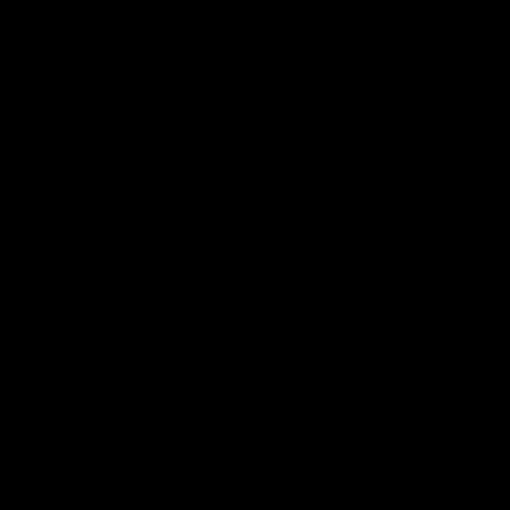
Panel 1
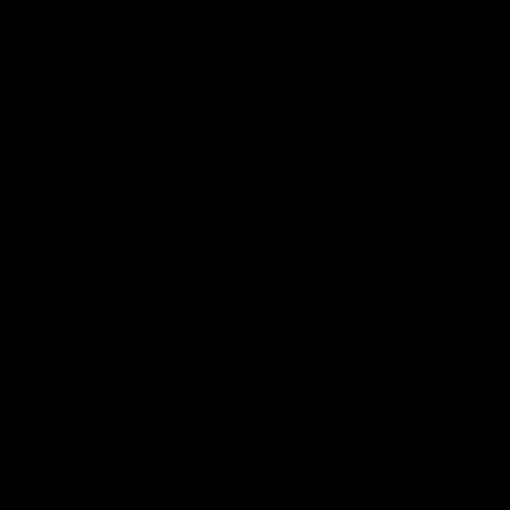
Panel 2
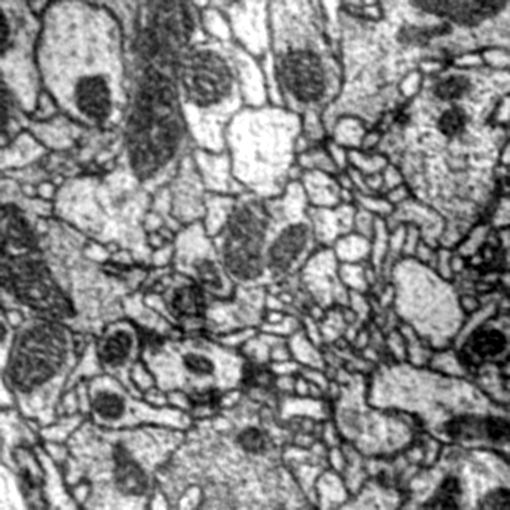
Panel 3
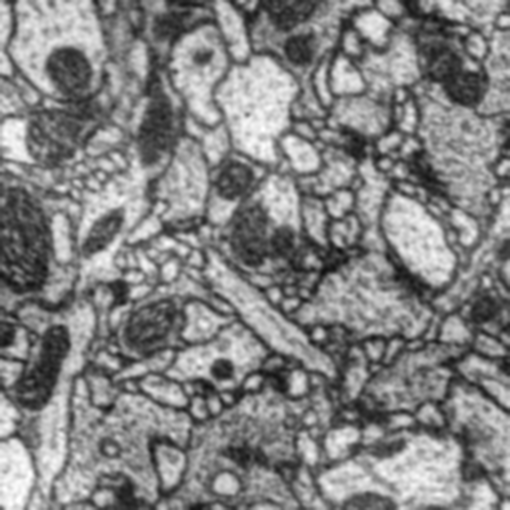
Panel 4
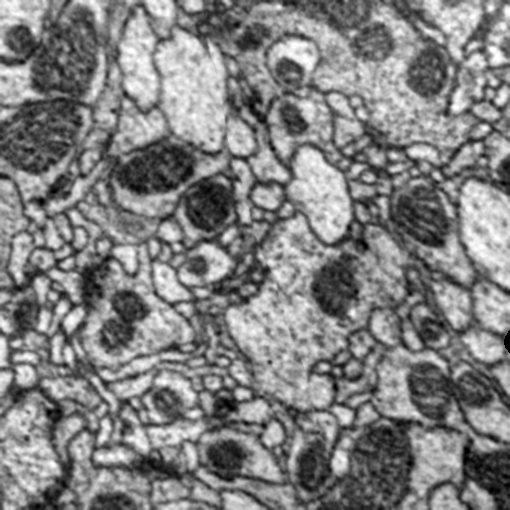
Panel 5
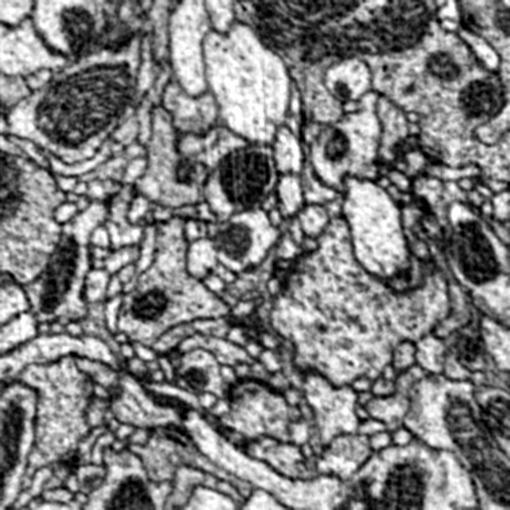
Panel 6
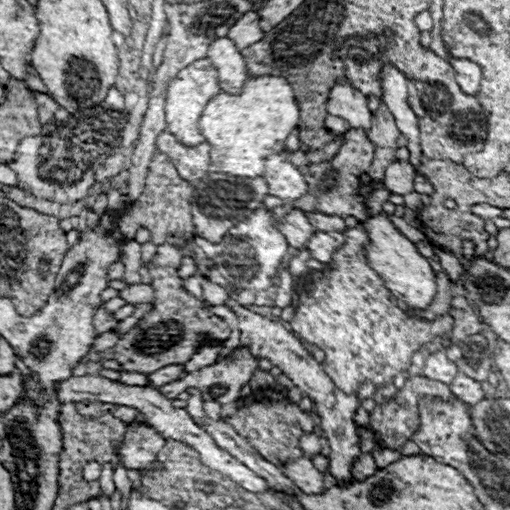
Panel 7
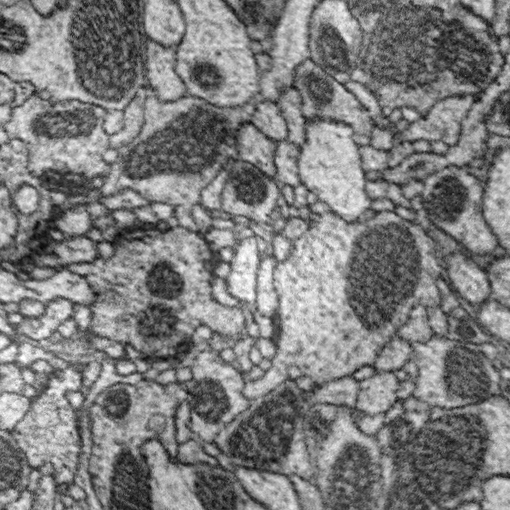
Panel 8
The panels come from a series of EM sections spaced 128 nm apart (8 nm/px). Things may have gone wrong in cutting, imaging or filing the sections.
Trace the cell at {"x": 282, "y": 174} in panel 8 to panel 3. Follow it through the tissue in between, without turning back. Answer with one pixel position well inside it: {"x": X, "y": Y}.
{"x": 352, "y": 275}

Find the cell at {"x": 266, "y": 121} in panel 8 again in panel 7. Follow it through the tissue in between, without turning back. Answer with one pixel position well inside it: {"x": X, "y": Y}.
{"x": 287, "y": 184}

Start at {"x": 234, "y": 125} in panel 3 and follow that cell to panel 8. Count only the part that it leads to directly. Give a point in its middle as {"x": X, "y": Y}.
{"x": 213, "y": 63}

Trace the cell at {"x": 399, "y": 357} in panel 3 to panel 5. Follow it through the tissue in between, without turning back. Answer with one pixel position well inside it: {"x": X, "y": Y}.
{"x": 299, "y": 302}

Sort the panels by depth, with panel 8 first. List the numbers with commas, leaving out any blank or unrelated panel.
8, 5, 6, 7, 4, 3

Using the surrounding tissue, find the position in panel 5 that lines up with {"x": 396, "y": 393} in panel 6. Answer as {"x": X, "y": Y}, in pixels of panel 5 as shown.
{"x": 363, "y": 372}

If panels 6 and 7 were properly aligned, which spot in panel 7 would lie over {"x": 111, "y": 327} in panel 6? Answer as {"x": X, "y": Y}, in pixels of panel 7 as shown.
{"x": 113, "y": 361}

